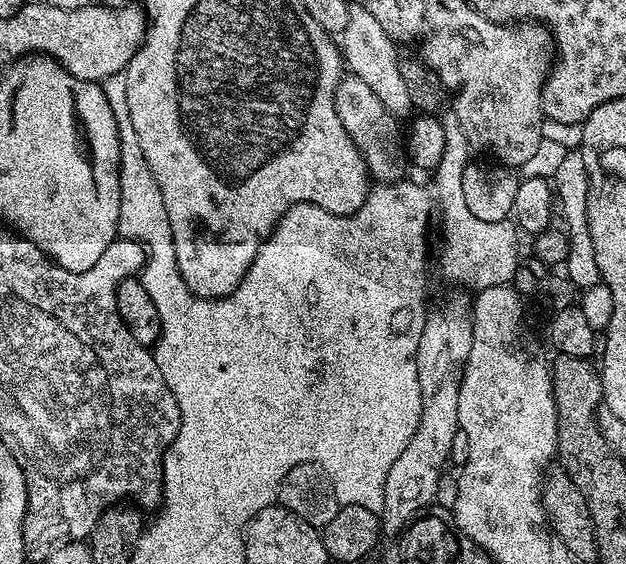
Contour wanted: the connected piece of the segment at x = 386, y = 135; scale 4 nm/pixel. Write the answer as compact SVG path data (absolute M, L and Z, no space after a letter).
M345 76L334 92L334 108L339 124L343 124L347 136L355 144L355 148L361 154L362 161L365 162L368 177L370 179L377 178L373 180L381 184L398 181L402 177L401 158L403 162L403 150L402 147L401 150L397 147L397 138L393 135L397 130L397 122L393 119L396 117L391 113L389 107L379 100L376 89L359 77Z

